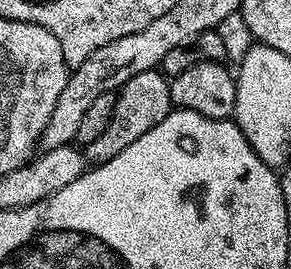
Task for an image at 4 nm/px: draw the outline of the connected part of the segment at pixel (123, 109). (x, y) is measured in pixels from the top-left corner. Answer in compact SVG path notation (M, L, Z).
M157 69L135 73L131 81L124 83L113 100L113 116L111 121L107 121L107 129L103 129L102 135L95 137L95 141L84 144L86 160L93 165L111 161L111 157L123 153L127 145L139 141L139 137L143 137L147 129L155 129L155 125L159 125L159 121L163 121L163 117L174 110L169 84L170 80Z

